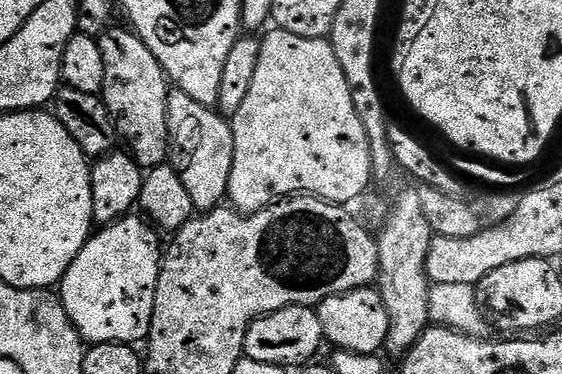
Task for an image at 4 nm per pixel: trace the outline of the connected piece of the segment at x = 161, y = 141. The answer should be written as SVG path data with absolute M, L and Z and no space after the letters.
M128 28L116 29L105 30L98 39L102 64L106 68L102 99L114 123L115 133L128 145L125 146L127 153L141 168L163 166L170 158L168 76L139 34Z

